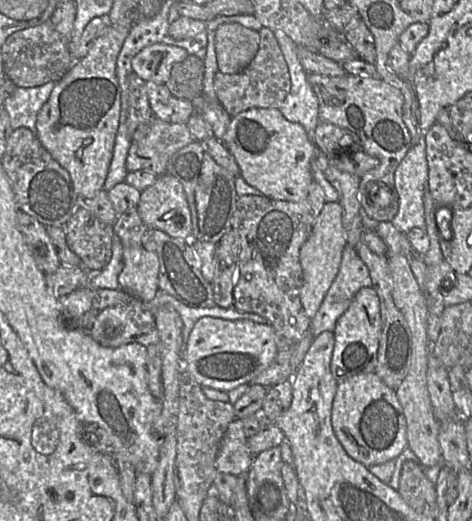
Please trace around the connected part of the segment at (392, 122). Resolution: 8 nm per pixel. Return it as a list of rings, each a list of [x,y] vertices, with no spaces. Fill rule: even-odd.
[[[310,73],[308,74],[308,81],[313,87],[319,101],[320,120],[324,123],[329,123],[356,133],[360,138],[365,153],[379,160],[378,166],[360,177],[360,191],[362,194],[367,195],[366,183],[369,181],[371,181],[373,185],[377,185],[375,183],[381,181],[383,188],[388,190],[389,187],[392,193],[394,189],[392,177],[394,177],[395,170],[413,144],[410,131],[403,121],[403,93],[378,76],[356,76],[345,73],[343,76],[331,77]]]

